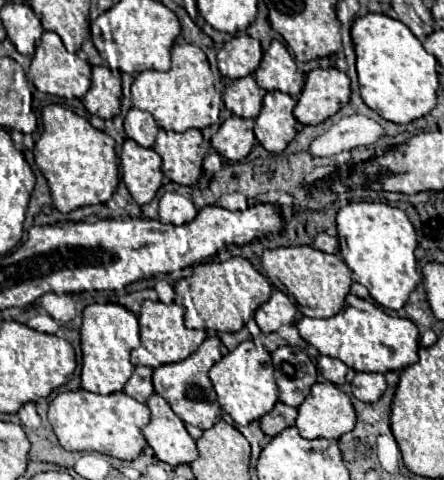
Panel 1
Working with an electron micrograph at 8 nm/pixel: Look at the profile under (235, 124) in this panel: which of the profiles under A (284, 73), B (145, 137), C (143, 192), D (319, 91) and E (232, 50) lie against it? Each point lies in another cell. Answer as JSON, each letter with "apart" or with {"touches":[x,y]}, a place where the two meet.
{"A":"apart","B":"apart","C":"apart","D":"apart","E":"apart"}

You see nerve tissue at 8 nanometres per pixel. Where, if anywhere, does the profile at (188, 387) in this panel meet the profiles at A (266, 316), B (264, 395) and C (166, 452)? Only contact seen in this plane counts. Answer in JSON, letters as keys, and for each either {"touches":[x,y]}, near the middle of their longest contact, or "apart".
{"A":"apart","B":{"touches":[211,380]},"C":{"touches":[175,413]}}

